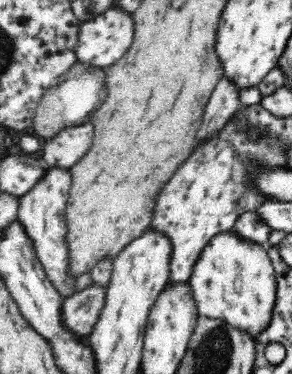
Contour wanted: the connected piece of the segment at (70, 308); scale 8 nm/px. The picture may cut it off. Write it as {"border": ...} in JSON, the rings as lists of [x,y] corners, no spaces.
{"border":[[[93,285],[63,301],[63,318],[68,329],[85,337],[93,332],[106,303],[107,287]]]}

